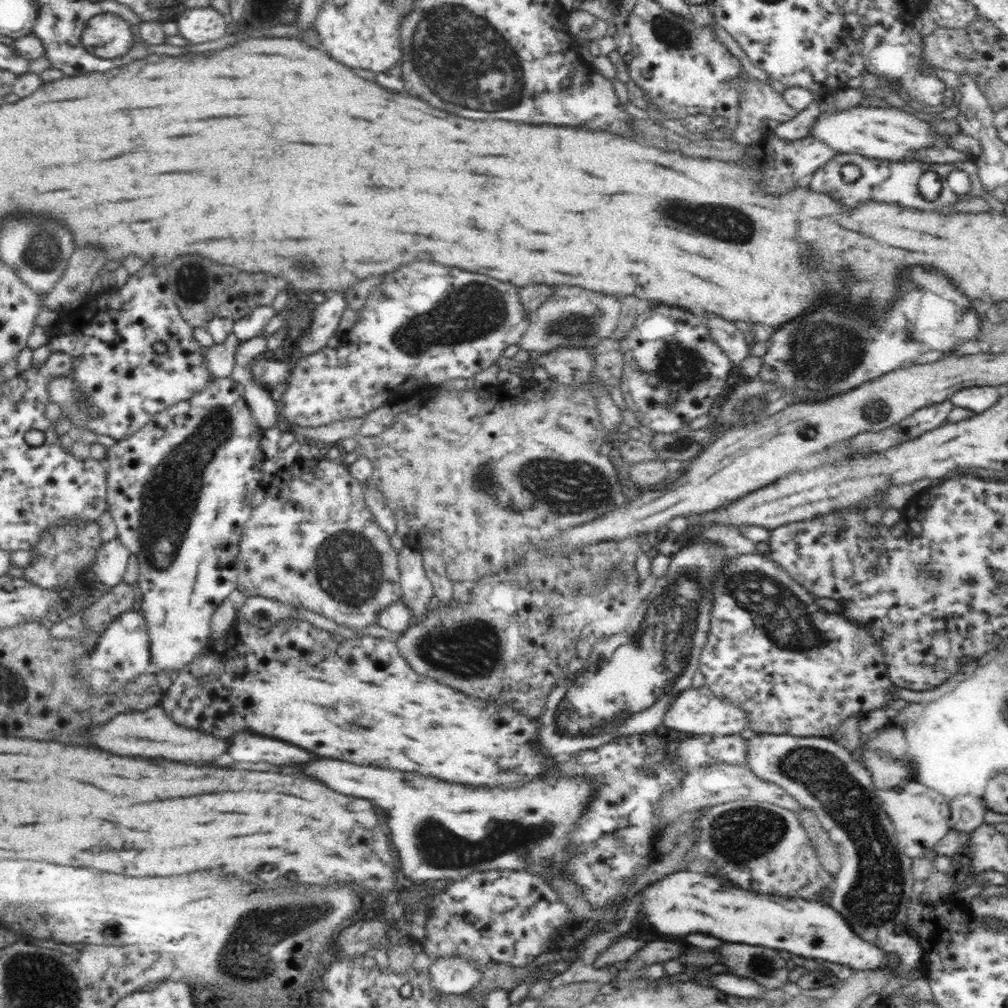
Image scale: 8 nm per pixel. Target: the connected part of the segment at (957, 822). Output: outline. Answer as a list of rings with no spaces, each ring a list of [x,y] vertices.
[[[960,795],[956,796],[956,800],[949,801],[949,808],[951,809],[952,816],[950,816],[950,825],[959,831],[964,838],[967,834],[976,830],[981,824],[985,823],[985,812],[988,810],[983,804],[983,799],[977,796]]]

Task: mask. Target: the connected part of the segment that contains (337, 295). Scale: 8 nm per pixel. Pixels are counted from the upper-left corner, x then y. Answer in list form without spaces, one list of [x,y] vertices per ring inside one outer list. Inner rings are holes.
[[[329,291],[327,299],[313,308],[312,317],[310,319],[310,328],[304,331],[300,336],[300,342],[296,344],[296,348],[300,346],[303,354],[314,354],[318,350],[326,347],[326,343],[329,338],[337,334],[338,323],[342,318],[342,313],[347,309],[347,299],[345,298],[345,292]]]

